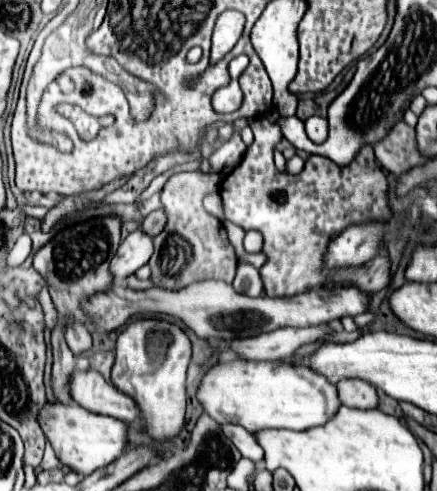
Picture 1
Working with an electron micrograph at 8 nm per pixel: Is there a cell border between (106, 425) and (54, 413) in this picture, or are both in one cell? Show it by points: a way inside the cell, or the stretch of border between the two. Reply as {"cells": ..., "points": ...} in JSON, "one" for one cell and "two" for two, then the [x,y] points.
{"cells":"one","points":[[80,433]]}

